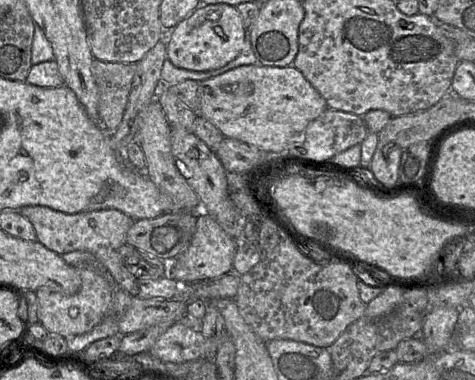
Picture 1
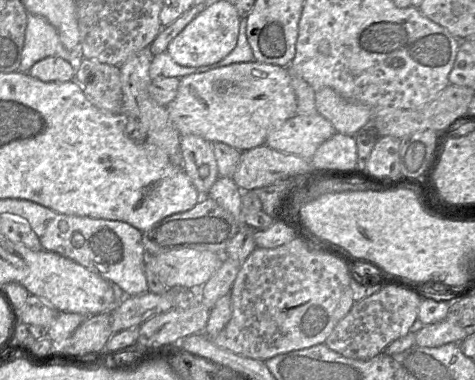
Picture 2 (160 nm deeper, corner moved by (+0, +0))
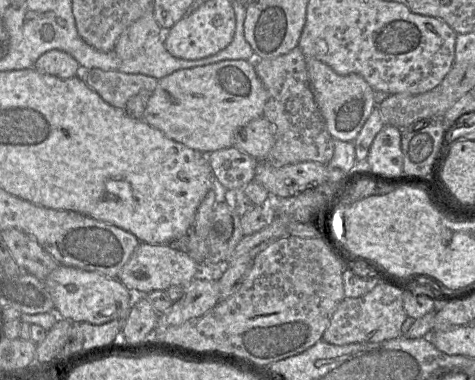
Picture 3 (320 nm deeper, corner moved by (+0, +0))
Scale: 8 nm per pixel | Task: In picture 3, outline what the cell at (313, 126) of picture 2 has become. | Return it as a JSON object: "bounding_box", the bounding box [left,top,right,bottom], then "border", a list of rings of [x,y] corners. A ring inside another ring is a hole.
{"bounding_box":[233,116,275,160],"border":[[[260,116],[247,123],[243,130],[245,138],[236,133],[233,146],[257,160],[266,160],[275,144],[275,125],[264,116]]]}

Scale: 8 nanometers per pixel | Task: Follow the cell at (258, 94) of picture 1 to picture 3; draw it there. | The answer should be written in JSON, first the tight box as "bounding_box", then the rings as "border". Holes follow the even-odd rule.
{"bounding_box":[142,60,267,154],"border":[[[224,60],[181,69],[158,80],[142,120],[168,138],[203,154],[233,146],[233,137],[251,120],[263,116],[267,92],[253,61]]]}

